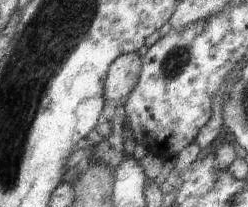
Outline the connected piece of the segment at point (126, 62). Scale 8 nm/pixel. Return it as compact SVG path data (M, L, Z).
M137 53L120 56L108 70L104 84L105 100L116 105L126 102L136 89L142 70L142 57Z

